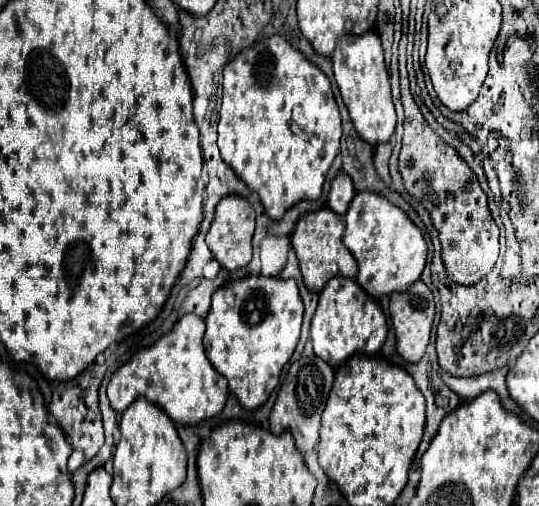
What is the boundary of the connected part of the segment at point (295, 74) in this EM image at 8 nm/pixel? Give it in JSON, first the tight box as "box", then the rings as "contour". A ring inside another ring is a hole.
{"box":[217,36,343,220],"contour":[[[283,36],[241,50],[225,66],[223,76],[217,140],[223,160],[251,190],[259,192],[273,220],[281,220],[301,200],[317,200],[343,134],[329,78]]]}

